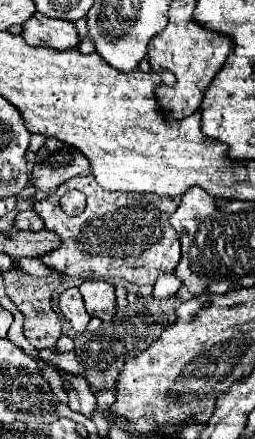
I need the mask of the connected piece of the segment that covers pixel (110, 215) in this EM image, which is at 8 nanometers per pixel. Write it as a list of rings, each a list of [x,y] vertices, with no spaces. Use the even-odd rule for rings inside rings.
[[[87,174],[67,180],[45,200],[35,202],[35,206],[37,214],[45,220],[45,228],[63,238],[63,246],[47,254],[47,258],[41,258],[41,262],[67,276],[85,280],[125,280],[143,286],[155,284],[157,276],[165,272],[175,272],[179,264],[181,246],[177,232],[169,224],[169,216],[177,208],[173,198],[139,192],[107,192]],[[71,188],[87,194],[87,208],[77,218],[65,216],[59,208],[61,194]]]

